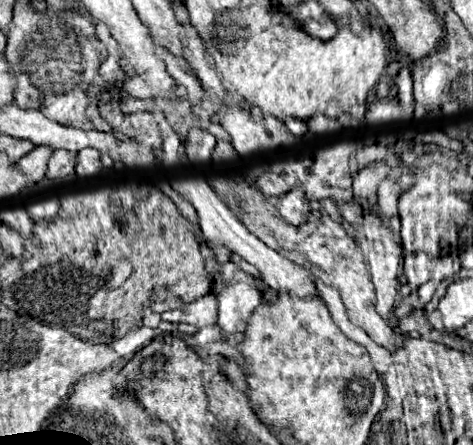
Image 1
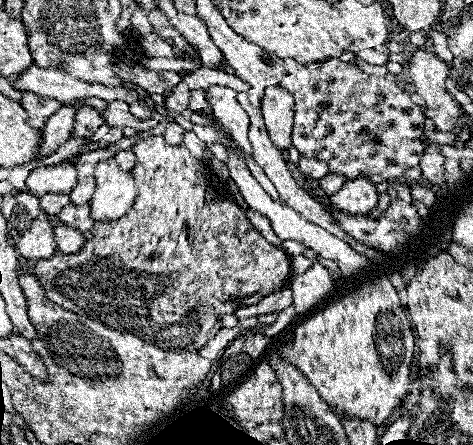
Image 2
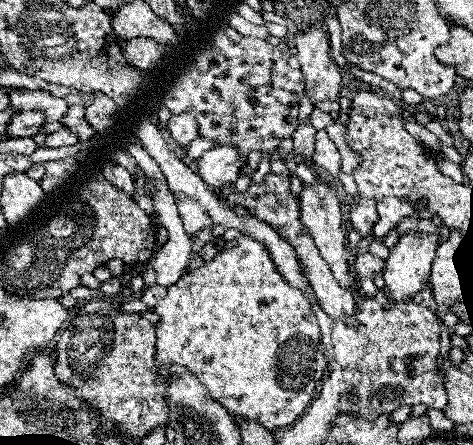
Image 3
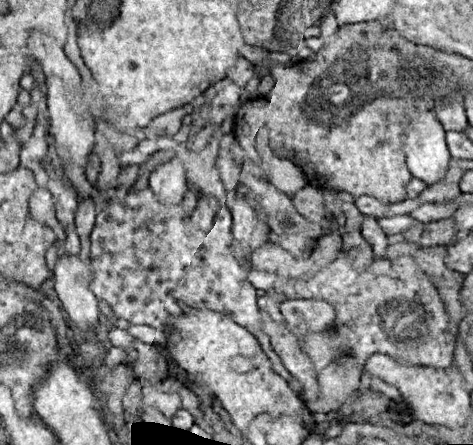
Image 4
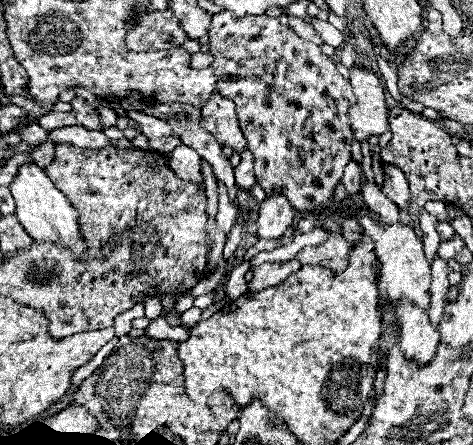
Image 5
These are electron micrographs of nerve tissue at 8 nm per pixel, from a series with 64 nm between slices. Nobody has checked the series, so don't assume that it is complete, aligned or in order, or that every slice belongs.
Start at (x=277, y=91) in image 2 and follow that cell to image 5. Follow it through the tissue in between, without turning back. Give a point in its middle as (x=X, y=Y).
(x=220, y=116)

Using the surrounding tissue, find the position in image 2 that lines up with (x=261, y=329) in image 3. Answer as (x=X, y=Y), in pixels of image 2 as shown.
(x=356, y=311)

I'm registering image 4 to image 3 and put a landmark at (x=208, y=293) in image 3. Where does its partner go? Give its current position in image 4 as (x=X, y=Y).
(x=184, y=72)

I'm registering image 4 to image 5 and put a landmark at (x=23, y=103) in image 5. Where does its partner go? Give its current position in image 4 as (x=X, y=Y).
(x=431, y=244)

